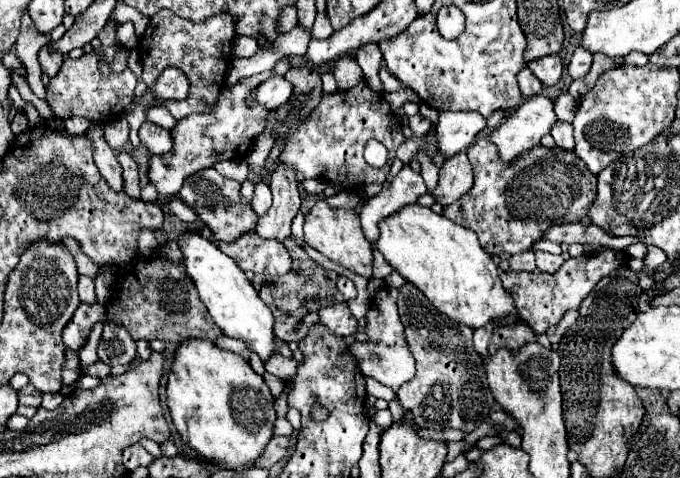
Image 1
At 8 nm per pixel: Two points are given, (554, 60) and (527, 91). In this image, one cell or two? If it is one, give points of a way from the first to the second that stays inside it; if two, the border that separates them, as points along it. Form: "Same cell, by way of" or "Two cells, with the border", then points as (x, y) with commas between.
Two cells, with the border (527, 67), (536, 75), (536, 78), (539, 78), (539, 81), (543, 84), (544, 87)

